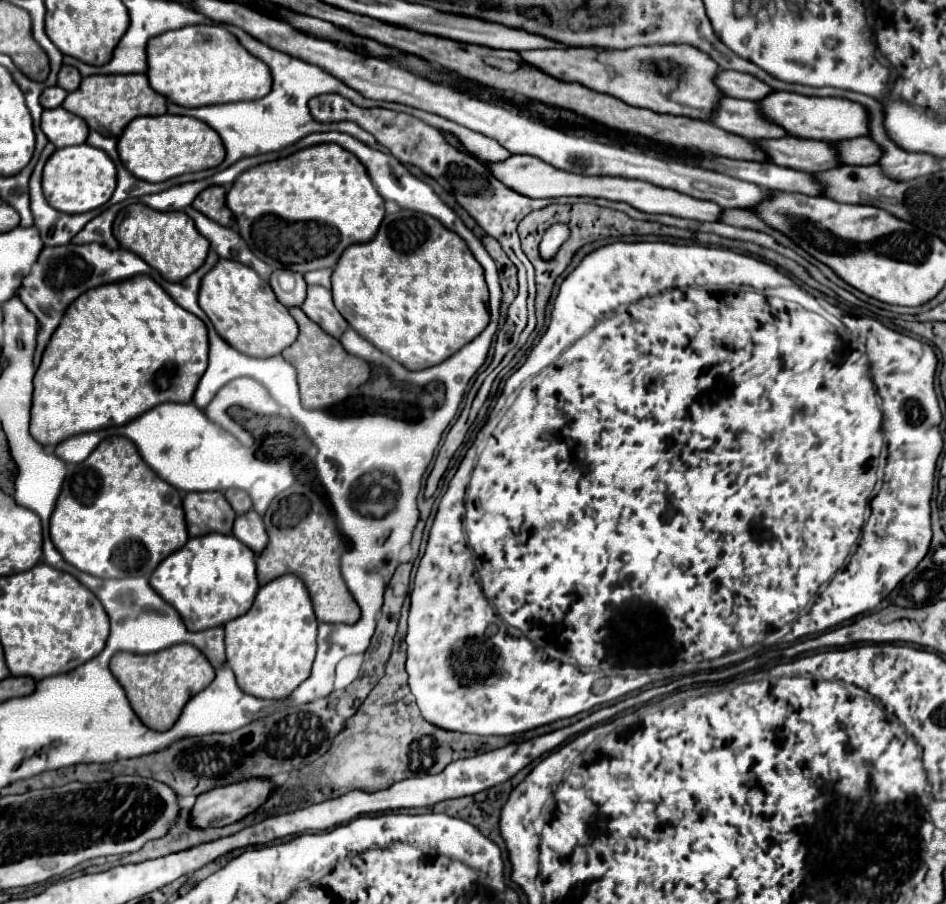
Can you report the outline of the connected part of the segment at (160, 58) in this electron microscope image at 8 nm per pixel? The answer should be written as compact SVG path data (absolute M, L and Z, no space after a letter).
M189 25L151 39L147 65L151 87L181 107L253 101L265 97L273 85L269 67L219 25Z

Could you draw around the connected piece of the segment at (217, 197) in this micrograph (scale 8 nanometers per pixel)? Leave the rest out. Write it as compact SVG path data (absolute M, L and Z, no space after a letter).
M207 187L205 191L201 191L201 195L197 195L193 207L223 227L235 227L235 217L225 203L225 193L225 187Z

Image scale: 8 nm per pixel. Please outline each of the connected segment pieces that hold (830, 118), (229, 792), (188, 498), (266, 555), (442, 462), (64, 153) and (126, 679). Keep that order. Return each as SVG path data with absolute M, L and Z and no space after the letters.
M775 91L761 101L765 107L765 115L775 123L781 123L791 135L805 137L805 139L819 139L827 143L839 143L855 137L869 135L869 113L863 105L841 99L841 97L805 97L799 93Z
M247 779L245 783L235 783L229 787L217 787L213 791L207 791L205 795L199 795L189 817L189 825L195 829L207 829L207 827L225 827L231 825L251 811L255 811L265 799L269 797L273 785L267 779Z
M187 493L183 499L189 537L207 533L231 535L235 511L229 507L223 493Z
M295 483L293 495L277 497L265 517L265 531L269 535L269 543L265 551L257 557L257 581L259 585L265 585L279 575L293 573L297 575L313 601L315 617L321 623L357 623L361 617L361 609L355 603L353 595L349 593L341 571L339 571L339 559L341 559L341 541L335 525L333 513L327 509L327 505L305 485Z
M461 417L461 419L457 419L457 421L455 421L455 425L449 429L449 433L447 433L447 437L445 437L445 443L441 445L439 455L437 455L437 459L435 459L433 471L431 471L431 473L429 473L429 477L427 477L425 497L431 497L431 495L435 493L437 483L439 483L441 475L445 473L445 469L447 469L447 465L449 465L449 461L451 461L453 453L455 453L455 451L457 451L457 447L463 443L463 437L465 437L467 429L469 429L469 423L467 423L463 417Z
M87 143L57 149L43 171L43 191L51 207L65 213L87 213L105 205L117 187L117 169L109 155Z
M173 645L149 655L117 653L111 659L111 673L125 689L137 717L155 731L167 731L173 727L187 701L215 679L215 669L211 663L199 653L197 647L193 649L191 645Z

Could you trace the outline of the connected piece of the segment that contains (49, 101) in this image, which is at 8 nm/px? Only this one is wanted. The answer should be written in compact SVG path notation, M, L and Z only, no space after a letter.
M53 85L53 87L47 87L41 93L41 105L45 109L55 109L55 107L61 107L61 103L65 101L65 97L67 97L67 91L61 89L59 85Z

